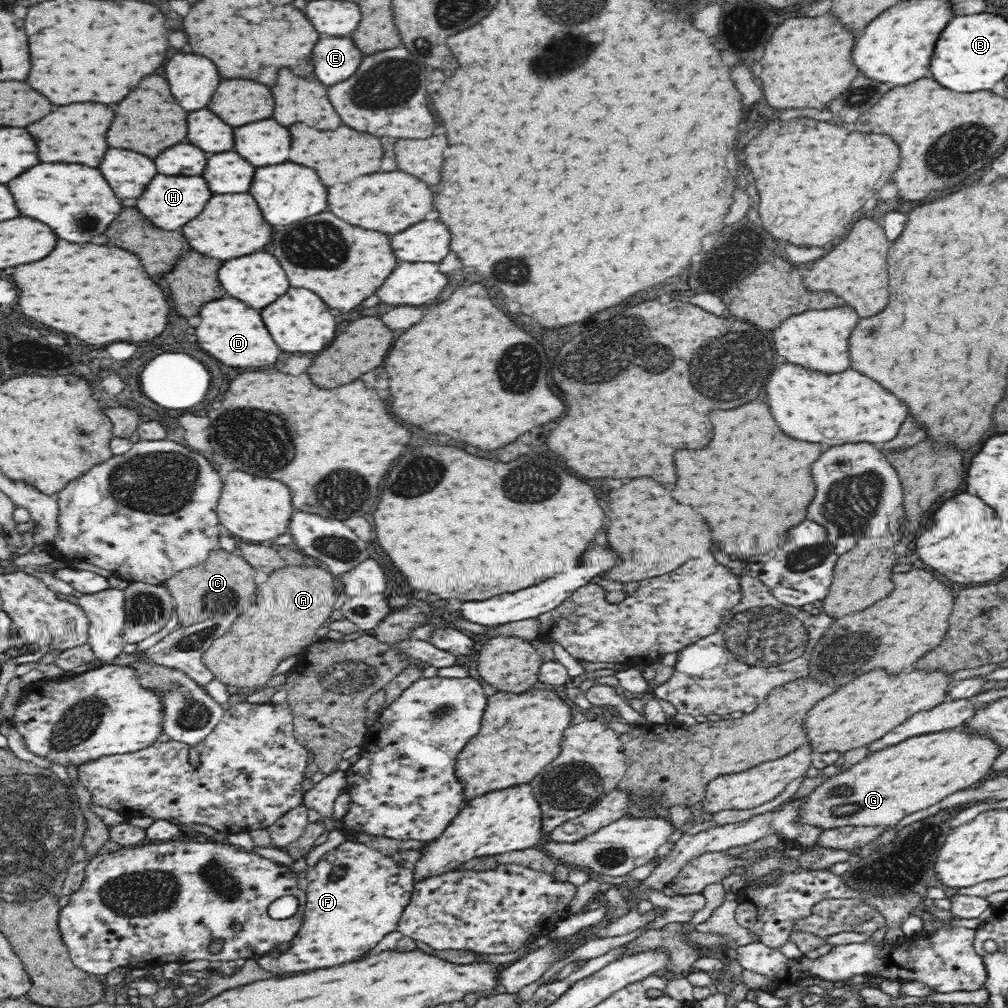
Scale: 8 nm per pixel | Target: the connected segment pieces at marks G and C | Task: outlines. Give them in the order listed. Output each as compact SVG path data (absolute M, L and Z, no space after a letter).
M964 726L913 736L898 744L886 746L867 755L848 770L838 773L824 782L820 782L810 794L801 800L796 811L796 822L804 826L814 826L820 830L841 828L842 826L880 826L893 827L910 814L916 814L924 808L938 804L940 800L968 789L979 782L992 768L1000 753L992 740L969 736Z
M218 548L200 566L175 572L162 585L173 596L180 626L187 627L225 614L231 609L246 611L252 603L250 596L254 596L256 590L255 572L255 568L239 554Z

